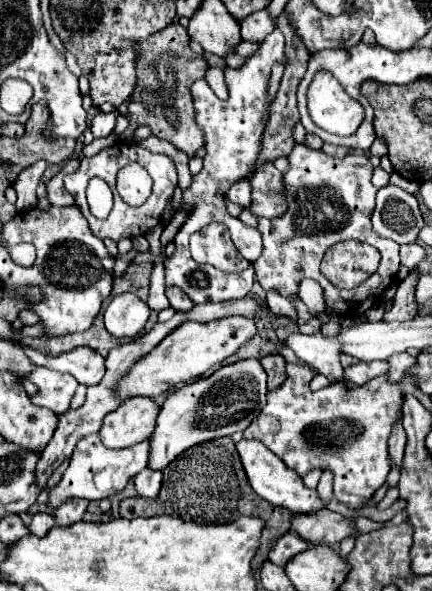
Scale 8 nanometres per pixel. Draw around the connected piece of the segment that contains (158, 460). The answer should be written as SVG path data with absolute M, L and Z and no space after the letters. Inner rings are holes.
M239 360L229 366L221 366L207 378L199 378L197 382L185 384L171 392L159 412L155 432L149 438L149 464L151 470L163 470L175 456L185 452L187 448L201 444L205 440L213 440L219 436L231 436L237 430L245 430L253 418L259 416L261 408L267 400L267 374L259 360ZM209 400L211 418L207 418L205 402Z

